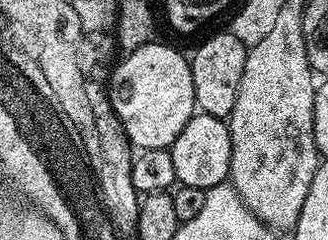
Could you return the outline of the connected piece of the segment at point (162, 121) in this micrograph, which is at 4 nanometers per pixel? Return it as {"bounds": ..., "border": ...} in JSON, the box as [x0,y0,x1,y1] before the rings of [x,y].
{"bounds":[107,41,197,151],"border":[[[157,41],[128,51],[107,78],[109,102],[138,151],[169,150],[187,120],[193,118],[197,104],[190,59],[175,47]]]}

